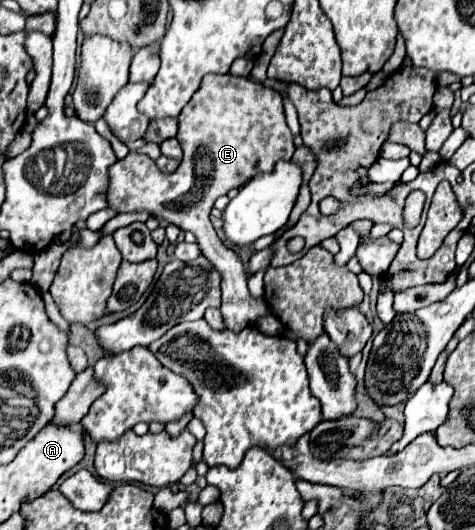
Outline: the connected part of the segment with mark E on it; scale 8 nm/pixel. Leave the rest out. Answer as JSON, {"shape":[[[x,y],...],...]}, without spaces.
{"shape":[[[206,75],[196,91],[196,95],[186,103],[182,113],[178,115],[178,141],[184,151],[184,161],[180,167],[170,173],[162,175],[156,163],[144,155],[130,151],[122,160],[117,160],[110,166],[110,191],[106,191],[108,207],[116,213],[134,213],[134,211],[150,211],[150,215],[178,225],[182,231],[192,231],[198,239],[198,245],[202,249],[202,255],[218,269],[222,277],[222,319],[226,329],[238,333],[244,327],[252,325],[258,317],[270,313],[270,307],[264,299],[254,299],[248,293],[246,281],[248,275],[244,271],[244,265],[236,251],[226,247],[220,237],[216,235],[216,229],[210,223],[210,211],[214,207],[214,201],[228,193],[234,187],[244,185],[252,177],[260,173],[274,171],[278,159],[292,159],[296,147],[292,141],[292,133],[286,125],[284,117],[284,103],[282,95],[270,87],[264,87],[262,83],[256,83],[248,77],[236,77],[236,75]]]}

